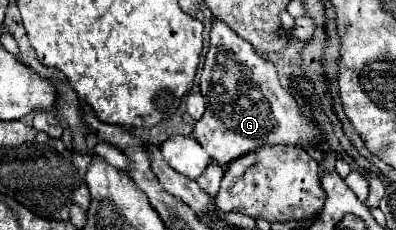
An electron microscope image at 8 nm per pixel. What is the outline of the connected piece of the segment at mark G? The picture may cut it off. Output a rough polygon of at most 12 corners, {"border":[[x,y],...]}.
{"border":[[218,18],[192,136],[222,166],[324,142],[274,64]]}

